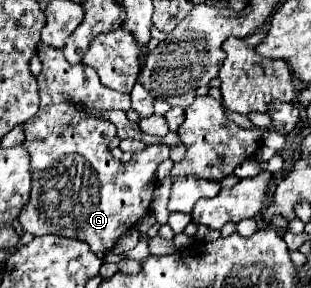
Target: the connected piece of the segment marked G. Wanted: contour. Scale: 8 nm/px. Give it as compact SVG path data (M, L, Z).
M39 43L37 55L43 63L43 71L37 77L39 79L39 95L41 95L41 107L31 121L23 123L25 139L23 149L31 155L31 177L33 177L33 189L31 199L27 203L27 209L23 209L23 215L19 215L19 223L23 231L39 237L39 235L63 235L63 237L79 237L89 243L89 247L99 251L111 251L117 239L127 233L145 213L149 213L149 203L155 189L155 169L161 161L169 157L169 147L161 144L153 144L141 152L132 155L130 161L124 163L115 161L111 151L107 149L107 143L115 137L115 125L101 117L91 117L87 109L107 111L107 109L131 109L129 95L119 93L115 89L105 87L99 81L99 75L89 65L77 63L71 65L63 49L55 49L51 45Z

